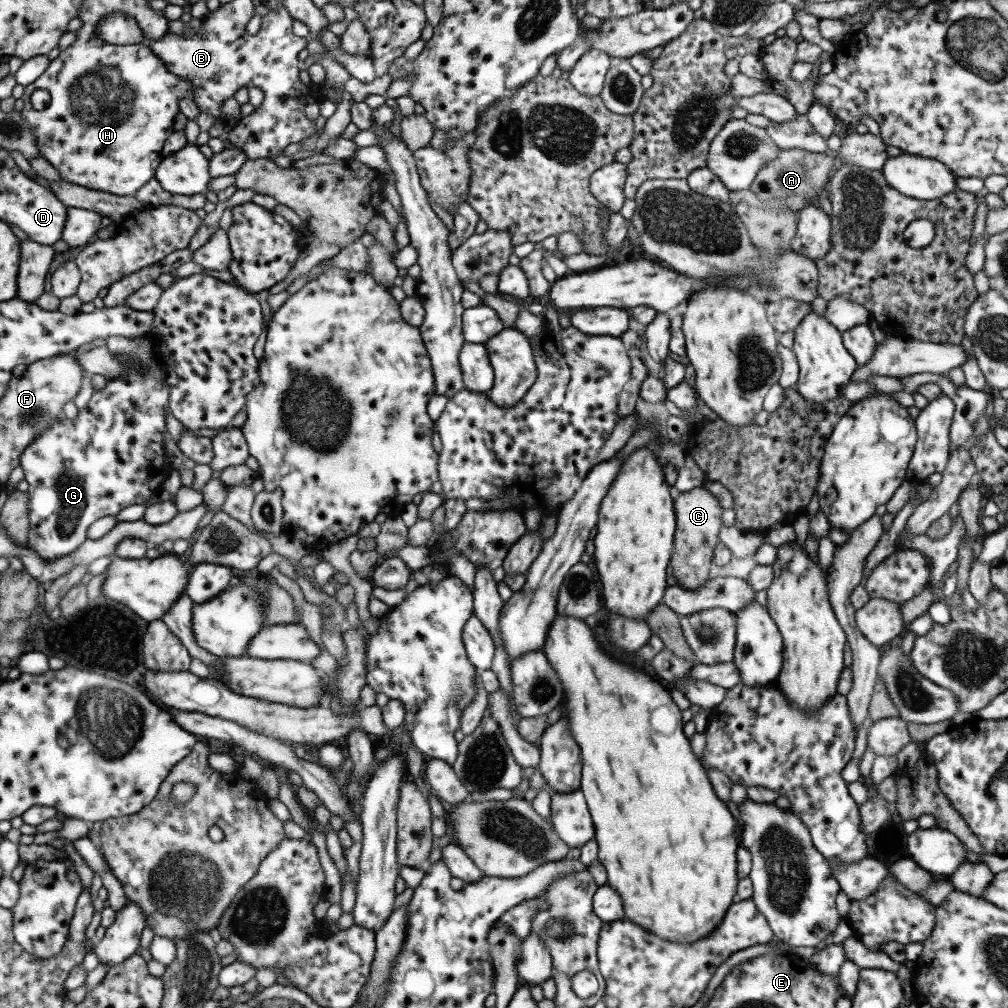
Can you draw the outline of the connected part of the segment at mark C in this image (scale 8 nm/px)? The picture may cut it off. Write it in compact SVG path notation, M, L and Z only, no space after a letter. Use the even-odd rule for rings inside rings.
M698 487L685 493L674 492L673 509L676 528L668 562L672 570L671 576L675 578L675 585L685 590L695 590L709 579L713 549L719 542L718 533L722 526L722 508L707 490Z

